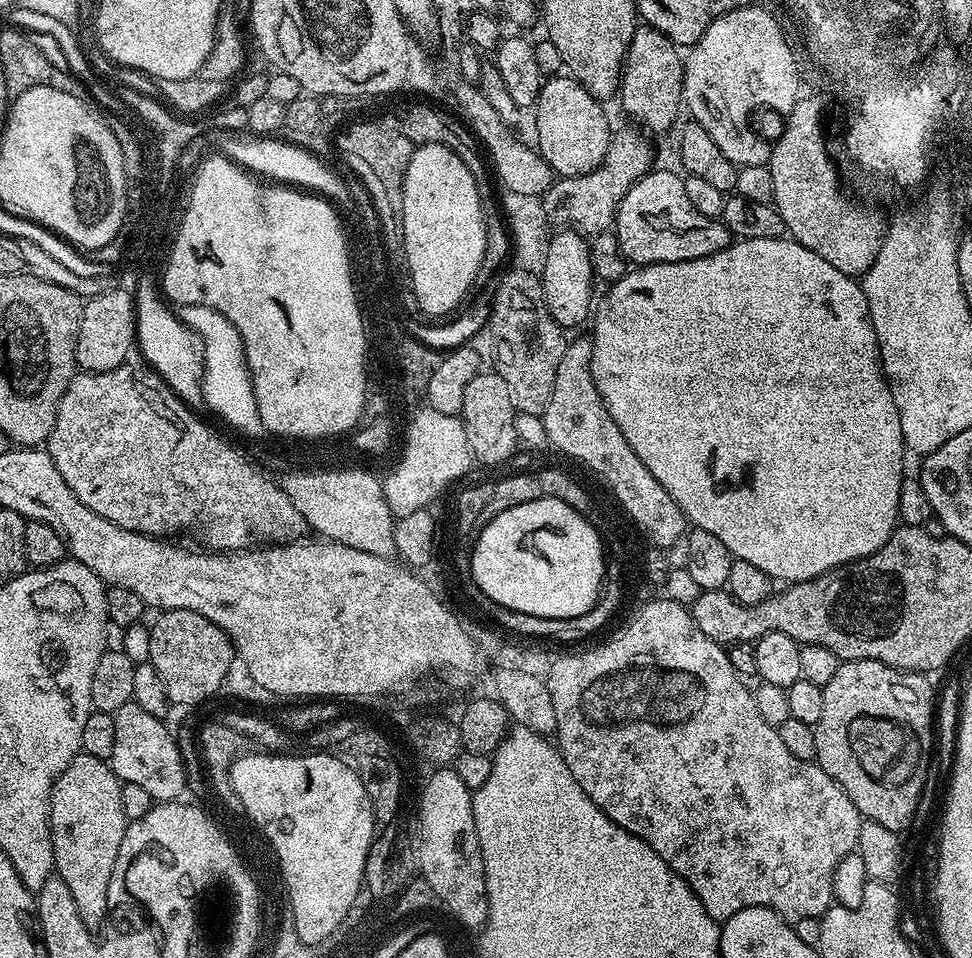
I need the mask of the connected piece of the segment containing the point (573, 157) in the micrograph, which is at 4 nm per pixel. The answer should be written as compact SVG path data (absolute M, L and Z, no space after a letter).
M571 75L549 76L536 100L535 147L557 177L590 174L606 158L614 132L608 129L605 105L585 90Z

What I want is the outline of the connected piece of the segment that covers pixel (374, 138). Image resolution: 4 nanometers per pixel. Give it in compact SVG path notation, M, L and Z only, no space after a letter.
M380 122L379 124L352 124L345 132L344 130L345 128L338 136L338 152L340 148L345 162L360 175L361 182L368 187L369 194L376 199L376 212L380 215L379 223L384 226L394 223L395 220L397 223L404 175L406 166L410 166L413 142Z

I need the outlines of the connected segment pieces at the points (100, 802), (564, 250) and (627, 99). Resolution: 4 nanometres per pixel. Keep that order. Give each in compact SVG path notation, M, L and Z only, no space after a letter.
M79 755L62 770L54 782L50 798L50 826L52 827L52 845L54 846L54 872L60 881L70 890L72 907L79 923L89 930L96 930L100 923L105 923L110 912L108 891L110 878L114 874L114 862L118 858L118 846L122 846L126 821L122 814L122 781L112 772L109 761L93 756Z
M560 230L560 233L556 237L553 235L547 241L544 250L544 271L541 278L541 285L544 287L544 301L546 302L546 306L550 310L554 322L558 322L561 328L565 330L576 328L587 318L588 311L590 311L590 316L594 308L594 300L592 304L592 284L594 285L594 277L592 275L590 254L588 253L588 240L575 230Z
M639 25L624 60L618 93L621 106L637 120L635 123L641 129L649 133L668 132L672 123L673 128L677 123L676 115L682 112L683 89L684 64L679 47L656 28Z

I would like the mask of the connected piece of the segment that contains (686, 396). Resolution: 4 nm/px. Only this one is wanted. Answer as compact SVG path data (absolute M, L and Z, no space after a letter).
M750 238L749 240L737 239L735 242L723 248L718 254L707 256L706 258L694 258L690 262L662 262L661 264L645 264L633 267L616 284L607 289L604 301L599 301L598 308L601 312L595 313L596 325L592 328L590 339L592 342L592 377L594 386L600 395L600 401L606 406L606 410L618 422L618 430L630 442L630 450L642 458L646 470L666 486L666 494L678 502L678 506L684 512L692 528L706 530L706 534L714 534L722 546L726 546L733 558L745 560L753 566L758 566L773 581L795 582L798 580L809 580L815 576L821 576L823 572L829 572L835 568L841 568L844 564L849 564L855 560L866 558L874 554L890 538L890 534L898 527L900 511L898 510L898 494L902 494L902 482L906 479L904 475L904 454L905 446L902 438L902 418L898 418L898 410L894 406L894 398L888 389L888 380L884 376L884 368L880 364L880 347L874 334L874 326L870 318L870 310L866 302L866 294L860 289L860 280L842 274L842 270L834 270L830 262L823 258L818 258L814 250L806 250L796 240L791 238Z

